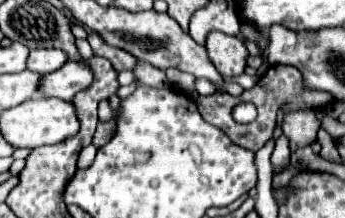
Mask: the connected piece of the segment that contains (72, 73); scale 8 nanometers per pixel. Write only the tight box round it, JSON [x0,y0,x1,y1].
[37,63,91,101]

